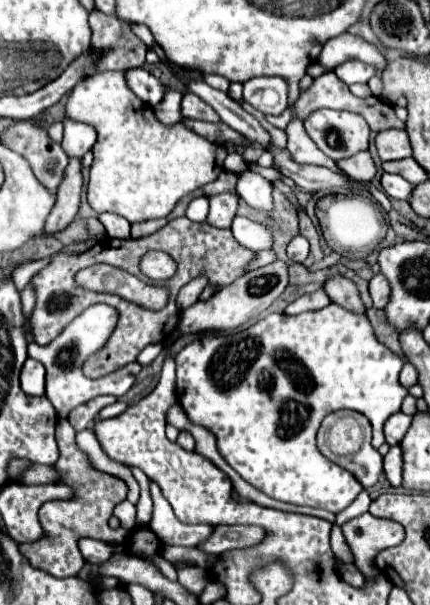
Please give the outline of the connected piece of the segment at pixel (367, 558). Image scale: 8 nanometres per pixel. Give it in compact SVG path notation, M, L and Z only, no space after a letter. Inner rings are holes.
M370 513L344 523L342 533L350 551L354 553L354 565L366 579L376 579L380 575L374 565L376 555L382 549L400 545L404 539L404 529L398 523L374 517Z

